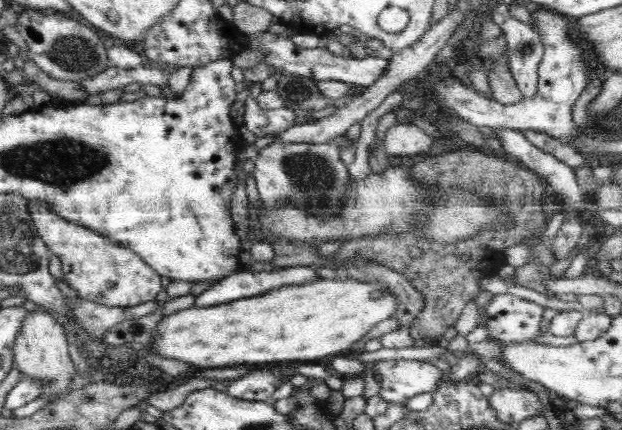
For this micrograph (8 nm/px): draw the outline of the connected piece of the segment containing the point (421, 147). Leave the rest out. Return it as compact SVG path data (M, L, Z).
M397 122L384 131L382 142L389 156L406 157L427 153L433 138L412 123Z

